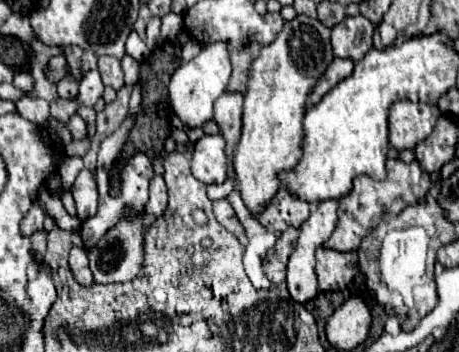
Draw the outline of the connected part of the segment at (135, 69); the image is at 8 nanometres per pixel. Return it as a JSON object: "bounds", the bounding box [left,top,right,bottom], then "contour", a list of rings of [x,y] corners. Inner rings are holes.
{"bounds":[121,54,139,84],"contour":[[[125,54],[121,62],[123,62],[123,72],[125,72],[125,82],[127,84],[137,82],[137,78],[139,78],[139,62],[129,54]]]}

